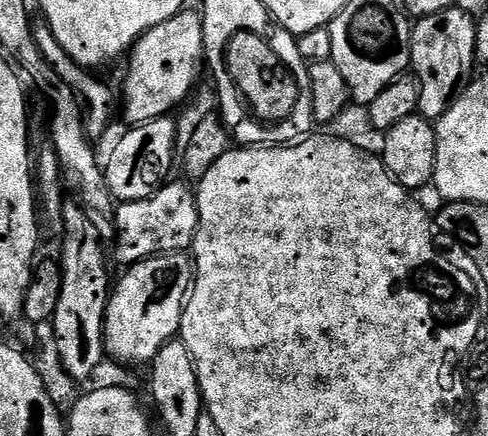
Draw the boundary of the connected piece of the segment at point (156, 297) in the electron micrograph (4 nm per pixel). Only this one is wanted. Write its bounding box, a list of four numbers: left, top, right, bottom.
[103,253,193,364]

